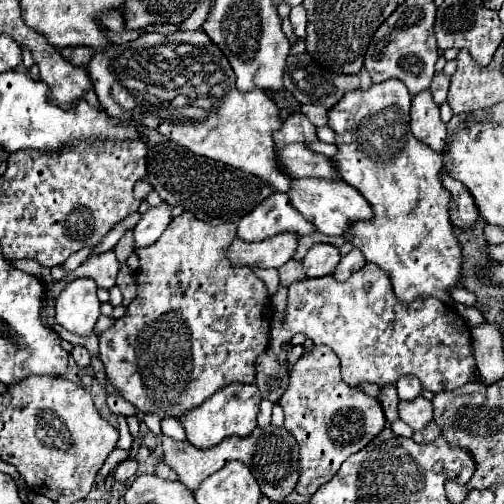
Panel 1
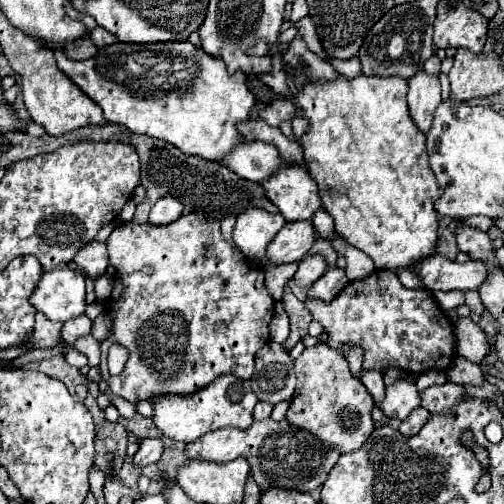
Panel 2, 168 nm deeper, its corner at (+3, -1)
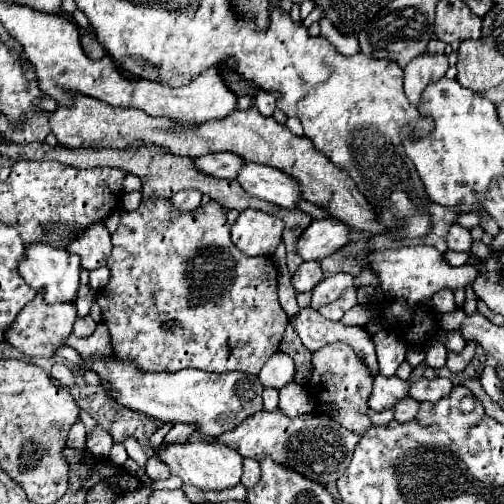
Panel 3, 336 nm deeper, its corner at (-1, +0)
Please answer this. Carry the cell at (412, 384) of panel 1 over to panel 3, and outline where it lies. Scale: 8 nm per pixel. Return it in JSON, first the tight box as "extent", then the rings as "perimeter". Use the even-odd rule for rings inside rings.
{"extent":[373,331,407,377],"perimeter":[[[379,331],[373,335],[373,343],[379,359],[379,373],[385,377],[393,377],[397,367],[405,361],[407,345],[391,331]]]}

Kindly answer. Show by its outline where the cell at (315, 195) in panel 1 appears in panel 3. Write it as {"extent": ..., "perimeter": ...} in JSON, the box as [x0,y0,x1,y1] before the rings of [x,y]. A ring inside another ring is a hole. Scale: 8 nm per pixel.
{"extent":[237,163,303,209],"perimeter":[[[245,163],[239,171],[237,181],[249,195],[265,199],[285,209],[297,209],[297,203],[303,199],[301,183],[285,175],[283,171],[277,171],[275,167]]]}

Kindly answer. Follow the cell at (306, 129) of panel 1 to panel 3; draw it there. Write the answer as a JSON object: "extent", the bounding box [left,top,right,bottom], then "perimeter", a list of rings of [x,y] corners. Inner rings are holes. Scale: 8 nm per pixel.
{"extent":[253,91,277,117],"perimeter":[[[259,91],[257,95],[255,95],[255,101],[253,101],[253,105],[259,109],[259,113],[261,115],[265,115],[265,117],[271,117],[273,115],[273,111],[275,111],[275,105],[277,103],[277,93],[269,93],[269,91]]]}

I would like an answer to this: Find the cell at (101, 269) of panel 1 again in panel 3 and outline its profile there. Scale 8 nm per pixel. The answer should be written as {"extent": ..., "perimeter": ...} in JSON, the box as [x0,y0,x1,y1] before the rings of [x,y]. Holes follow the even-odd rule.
{"extent":[67,223,111,269],"perimeter":[[[93,223],[93,227],[85,229],[81,237],[67,245],[67,251],[77,253],[81,257],[83,269],[99,269],[107,265],[111,251],[111,235],[103,223]]]}

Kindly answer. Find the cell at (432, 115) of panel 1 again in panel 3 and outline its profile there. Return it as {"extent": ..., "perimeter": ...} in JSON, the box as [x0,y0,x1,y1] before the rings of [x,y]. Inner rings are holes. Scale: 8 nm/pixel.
{"extent":[405,53,447,107],"perimeter":[[[423,53],[415,57],[409,67],[405,67],[405,95],[409,101],[413,101],[415,107],[419,107],[423,91],[429,83],[435,83],[447,73],[447,57],[445,53],[441,55],[429,55]]]}

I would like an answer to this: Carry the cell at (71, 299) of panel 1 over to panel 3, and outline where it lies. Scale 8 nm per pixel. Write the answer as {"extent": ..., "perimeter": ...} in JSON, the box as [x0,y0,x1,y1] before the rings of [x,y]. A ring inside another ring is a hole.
{"extent":[19,243,81,305],"perimeter":[[[35,243],[35,245],[27,245],[25,249],[25,259],[19,265],[19,273],[25,279],[25,283],[37,291],[45,303],[55,305],[55,303],[71,303],[77,297],[77,289],[79,289],[79,273],[81,273],[81,261],[77,259],[77,255],[65,251],[65,249],[55,249],[51,245],[45,243]]]}

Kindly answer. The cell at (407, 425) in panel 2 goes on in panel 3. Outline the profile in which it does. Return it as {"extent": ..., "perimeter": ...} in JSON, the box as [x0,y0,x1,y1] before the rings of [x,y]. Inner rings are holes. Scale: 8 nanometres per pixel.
{"extent":[395,397,419,423],"perimeter":[[[405,397],[405,399],[401,399],[401,401],[397,403],[397,409],[395,409],[395,421],[399,421],[399,423],[411,421],[411,419],[415,419],[417,411],[419,411],[419,403],[417,403],[415,399]]]}

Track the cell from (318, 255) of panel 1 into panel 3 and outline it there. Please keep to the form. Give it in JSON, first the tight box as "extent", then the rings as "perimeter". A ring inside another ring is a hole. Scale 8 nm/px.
{"extent":[291,261,323,293],"perimeter":[[[305,261],[291,277],[291,283],[297,293],[303,293],[303,291],[311,291],[321,279],[323,279],[323,271],[319,261]]]}

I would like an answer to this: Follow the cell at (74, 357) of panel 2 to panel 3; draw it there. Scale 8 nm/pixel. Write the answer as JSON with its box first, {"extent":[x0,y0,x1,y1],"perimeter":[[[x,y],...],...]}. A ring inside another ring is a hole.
{"extent":[5,295,77,357],"perimeter":[[[37,295],[17,315],[17,319],[11,325],[9,335],[5,339],[7,339],[7,343],[11,343],[15,349],[19,349],[27,357],[53,357],[55,351],[59,347],[65,347],[67,339],[73,335],[75,319],[77,319],[77,311],[75,311],[73,303],[61,303],[61,305],[51,307],[41,299],[41,295]]]}

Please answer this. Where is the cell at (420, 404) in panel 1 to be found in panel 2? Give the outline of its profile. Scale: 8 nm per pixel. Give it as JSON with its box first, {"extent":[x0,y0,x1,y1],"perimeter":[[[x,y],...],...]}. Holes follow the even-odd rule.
{"extent":[379,374,421,420],"perimeter":[[[409,374],[385,388],[385,398],[379,404],[379,408],[387,418],[405,420],[405,416],[409,416],[409,412],[421,404],[421,398],[419,398],[413,378],[415,376]]]}

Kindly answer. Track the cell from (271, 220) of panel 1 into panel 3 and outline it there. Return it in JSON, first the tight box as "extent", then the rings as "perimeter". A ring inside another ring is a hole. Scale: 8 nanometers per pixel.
{"extent":[231,209,283,255],"perimeter":[[[245,209],[239,213],[235,225],[231,227],[233,245],[245,255],[273,255],[281,243],[283,221],[263,213]]]}

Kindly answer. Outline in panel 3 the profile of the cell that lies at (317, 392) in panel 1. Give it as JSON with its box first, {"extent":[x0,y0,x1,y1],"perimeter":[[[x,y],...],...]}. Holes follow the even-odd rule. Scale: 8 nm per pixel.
{"extent":[305,343,373,435],"perimeter":[[[329,343],[313,351],[311,363],[313,363],[313,371],[305,389],[309,391],[315,403],[315,409],[323,411],[329,419],[341,423],[349,431],[357,431],[357,435],[363,435],[371,427],[371,419],[367,411],[369,411],[369,395],[373,387],[373,377],[369,369],[355,355],[355,351],[345,343]]]}

